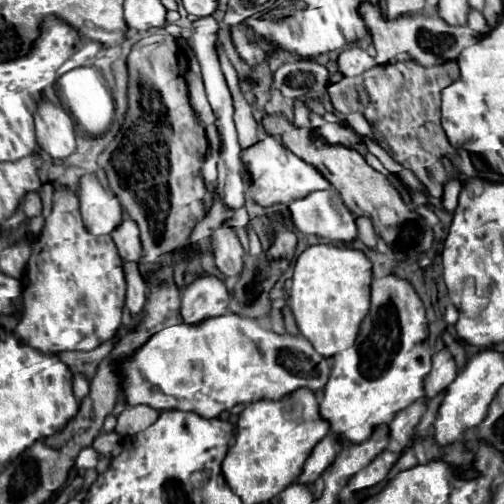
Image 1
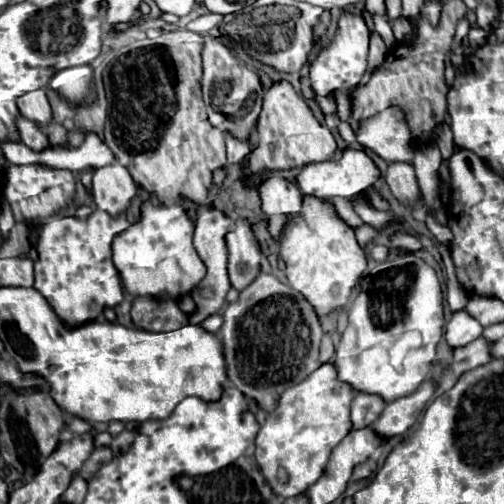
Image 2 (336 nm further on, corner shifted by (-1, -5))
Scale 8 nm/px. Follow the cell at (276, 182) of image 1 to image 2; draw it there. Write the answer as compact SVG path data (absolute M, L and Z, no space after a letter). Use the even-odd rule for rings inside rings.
M346 150L340 160L336 162L316 162L316 164L306 164L302 172L298 174L296 182L300 190L306 196L316 196L316 198L331 199L333 197L344 197L353 201L360 192L366 190L366 186L372 186L380 178L378 168L374 162L366 156L362 150Z

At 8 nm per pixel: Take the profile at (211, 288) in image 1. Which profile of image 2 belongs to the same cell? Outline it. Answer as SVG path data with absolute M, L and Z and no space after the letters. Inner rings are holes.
M200 208L200 210L198 210L196 230L194 230L194 248L196 248L200 260L202 260L204 266L206 266L206 276L204 276L202 282L214 286L216 296L208 300L208 298L202 298L202 296L196 292L196 288L192 288L190 296L192 296L192 300L196 302L196 310L190 314L190 322L192 322L192 324L200 324L200 322L204 322L208 316L218 314L220 308L222 308L222 304L226 302L226 294L228 294L228 290L230 290L230 278L228 278L228 270L226 270L226 266L228 266L228 252L226 252L224 236L226 236L226 232L228 232L230 228L232 228L232 220L230 220L228 216L224 216L220 210L214 210L214 208Z

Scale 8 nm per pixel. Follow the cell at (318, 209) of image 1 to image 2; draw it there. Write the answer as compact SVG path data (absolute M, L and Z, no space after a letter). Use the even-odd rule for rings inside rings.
M272 176L268 180L264 180L262 184L262 210L268 216L274 214L300 214L304 204L304 194L298 190L296 184L280 178L280 176Z

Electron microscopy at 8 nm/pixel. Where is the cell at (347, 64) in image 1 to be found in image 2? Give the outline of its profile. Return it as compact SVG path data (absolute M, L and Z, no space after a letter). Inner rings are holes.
M346 12L340 16L338 30L334 40L326 50L320 52L320 56L310 65L310 82L316 94L334 94L336 90L348 90L360 84L366 72L366 58L368 58L368 42L370 42L370 30L360 18L360 14Z

